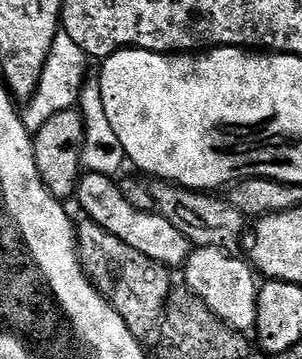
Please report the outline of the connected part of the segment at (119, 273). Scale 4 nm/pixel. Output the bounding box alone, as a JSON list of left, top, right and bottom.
[78,219,174,342]

